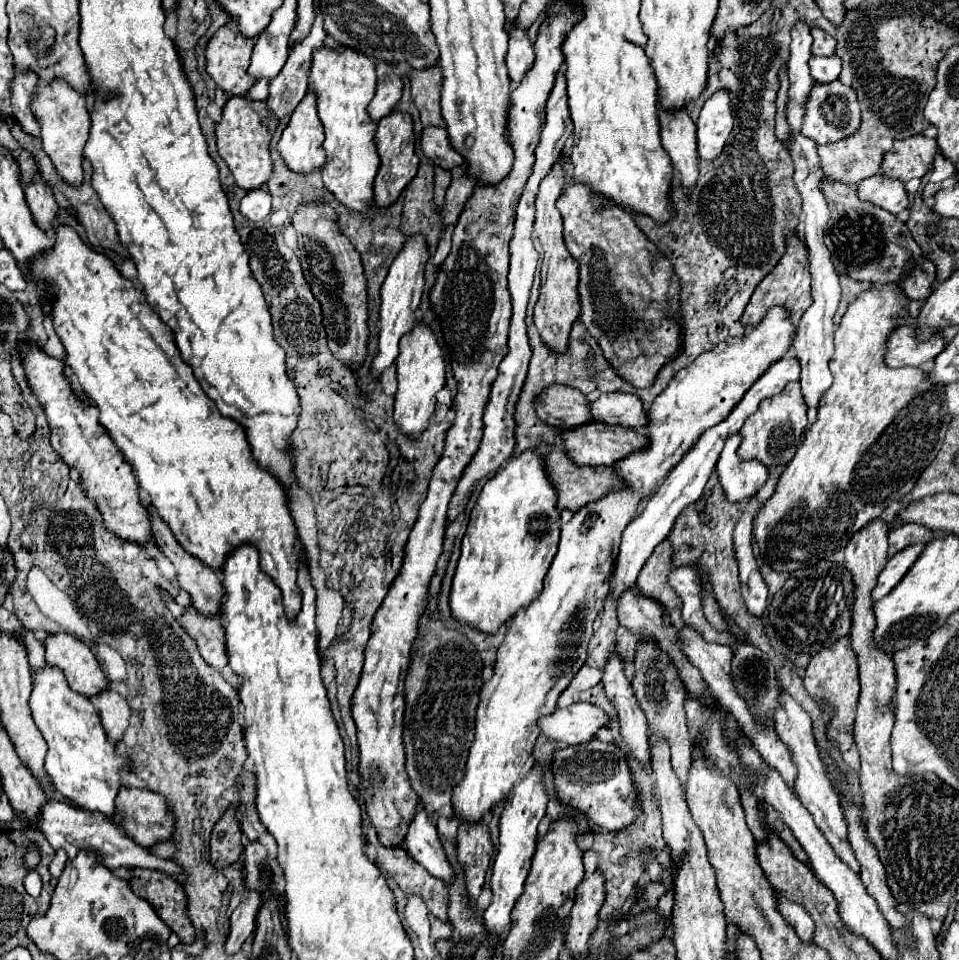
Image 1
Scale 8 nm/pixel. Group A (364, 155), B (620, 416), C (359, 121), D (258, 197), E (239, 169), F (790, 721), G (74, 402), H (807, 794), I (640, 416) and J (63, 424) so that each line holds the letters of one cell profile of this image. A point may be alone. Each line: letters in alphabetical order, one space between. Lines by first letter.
A C
B I
D
E
F H
G J

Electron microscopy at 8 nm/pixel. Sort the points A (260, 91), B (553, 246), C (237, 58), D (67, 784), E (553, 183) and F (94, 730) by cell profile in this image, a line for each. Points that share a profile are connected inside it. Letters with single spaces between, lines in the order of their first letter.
A
B E
C
D F

